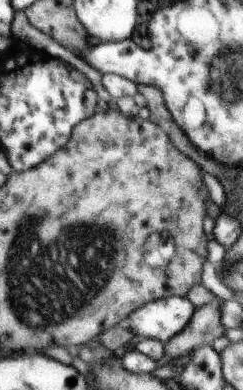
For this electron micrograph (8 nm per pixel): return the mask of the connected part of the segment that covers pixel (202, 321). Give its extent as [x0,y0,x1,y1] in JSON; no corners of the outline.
[161,297,225,364]

